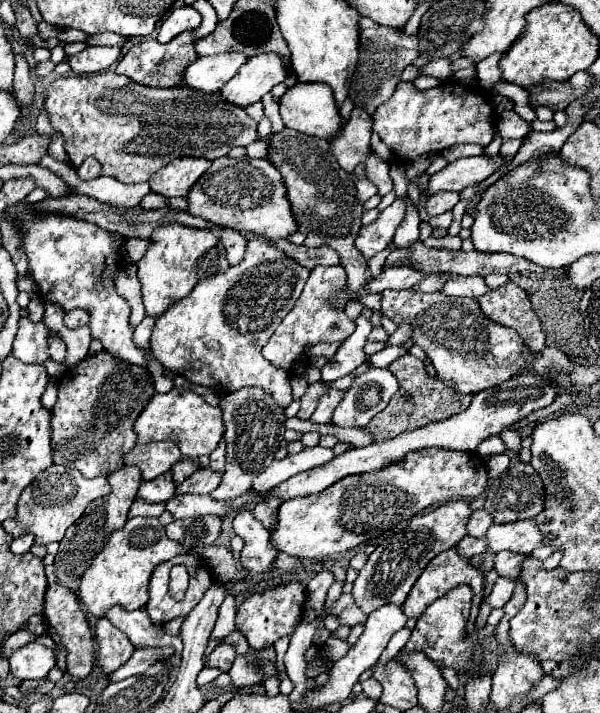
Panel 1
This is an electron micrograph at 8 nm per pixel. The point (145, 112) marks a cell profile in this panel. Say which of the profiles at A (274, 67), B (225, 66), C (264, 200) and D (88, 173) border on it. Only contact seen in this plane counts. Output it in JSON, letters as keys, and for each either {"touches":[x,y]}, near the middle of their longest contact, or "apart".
{"A":{"touches":[230,102]},"B":{"touches":[201,90]},"C":{"touches":[219,157]},"D":{"touches":[96,160]}}

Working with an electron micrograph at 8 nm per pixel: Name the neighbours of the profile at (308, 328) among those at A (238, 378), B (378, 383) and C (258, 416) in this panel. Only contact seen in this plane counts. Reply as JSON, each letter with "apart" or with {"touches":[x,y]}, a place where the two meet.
{"A":{"touches":[272,334]},"B":"apart","C":"apart"}

